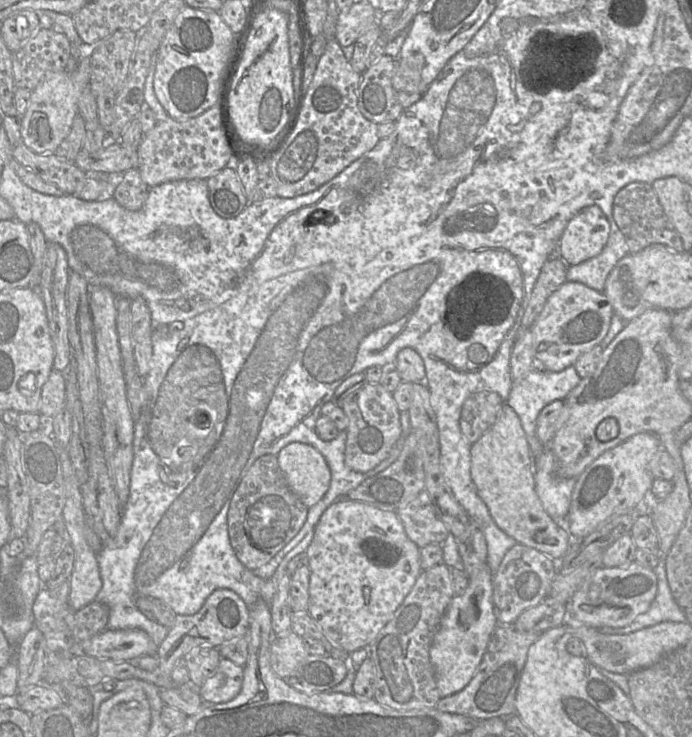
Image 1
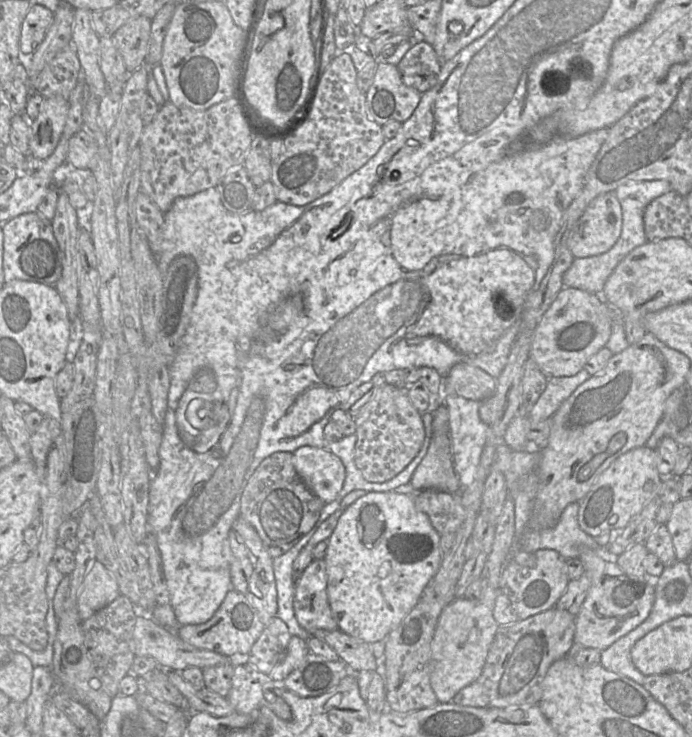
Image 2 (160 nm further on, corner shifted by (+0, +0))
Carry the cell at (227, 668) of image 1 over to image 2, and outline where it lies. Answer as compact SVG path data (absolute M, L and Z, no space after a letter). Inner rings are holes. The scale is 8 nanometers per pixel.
M236 660L232 686L226 696L235 711L249 714L261 707L269 708L278 718L289 721L292 718L290 706L279 696L275 689L279 683L269 674L262 673L248 663Z

